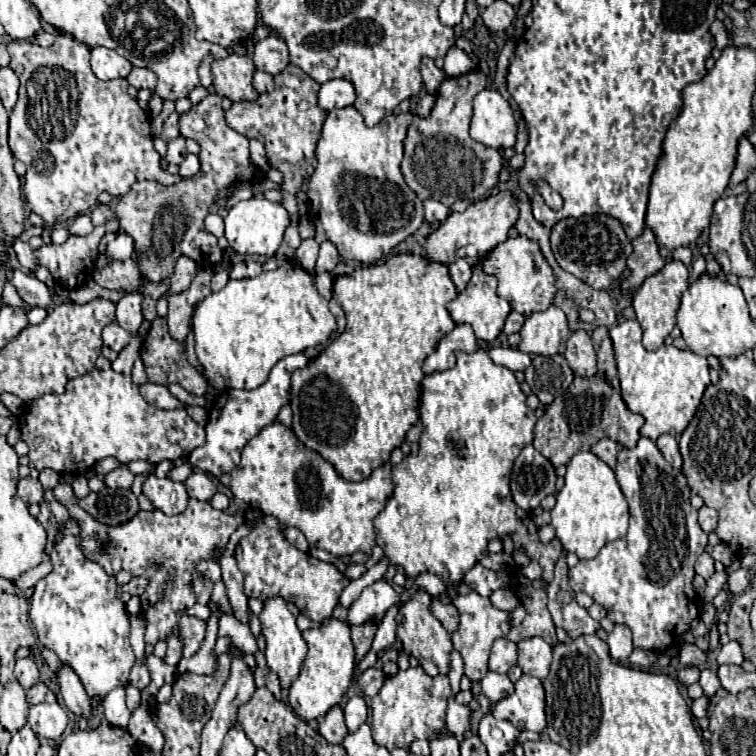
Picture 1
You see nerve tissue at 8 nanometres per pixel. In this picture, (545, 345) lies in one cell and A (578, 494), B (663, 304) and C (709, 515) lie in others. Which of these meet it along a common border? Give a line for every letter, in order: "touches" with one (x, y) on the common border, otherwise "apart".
A: apart
B: apart
C: apart

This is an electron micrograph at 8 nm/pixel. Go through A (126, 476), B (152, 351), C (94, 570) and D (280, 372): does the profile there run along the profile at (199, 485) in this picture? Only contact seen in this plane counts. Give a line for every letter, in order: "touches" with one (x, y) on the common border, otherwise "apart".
A: apart
B: apart
C: apart
D: touches (206, 472)

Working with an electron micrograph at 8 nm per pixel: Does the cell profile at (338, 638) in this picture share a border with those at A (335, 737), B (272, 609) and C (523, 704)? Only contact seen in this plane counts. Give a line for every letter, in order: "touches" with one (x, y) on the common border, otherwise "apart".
A: touches (329, 710)
B: touches (303, 660)
C: apart

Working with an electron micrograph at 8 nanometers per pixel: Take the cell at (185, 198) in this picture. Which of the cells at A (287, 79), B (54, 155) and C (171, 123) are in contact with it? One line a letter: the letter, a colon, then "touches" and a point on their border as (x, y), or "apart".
A: touches (231, 127)
B: touches (163, 184)
C: touches (178, 125)

